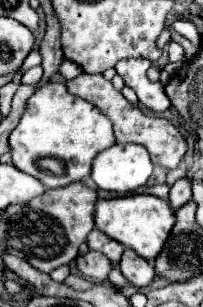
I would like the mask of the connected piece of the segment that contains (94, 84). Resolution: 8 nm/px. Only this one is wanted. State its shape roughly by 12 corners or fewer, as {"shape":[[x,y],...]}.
{"shape":[[80,73],[66,85],[112,121],[116,143],[142,143],[154,165],[178,167],[186,141],[144,115],[112,81]]}

